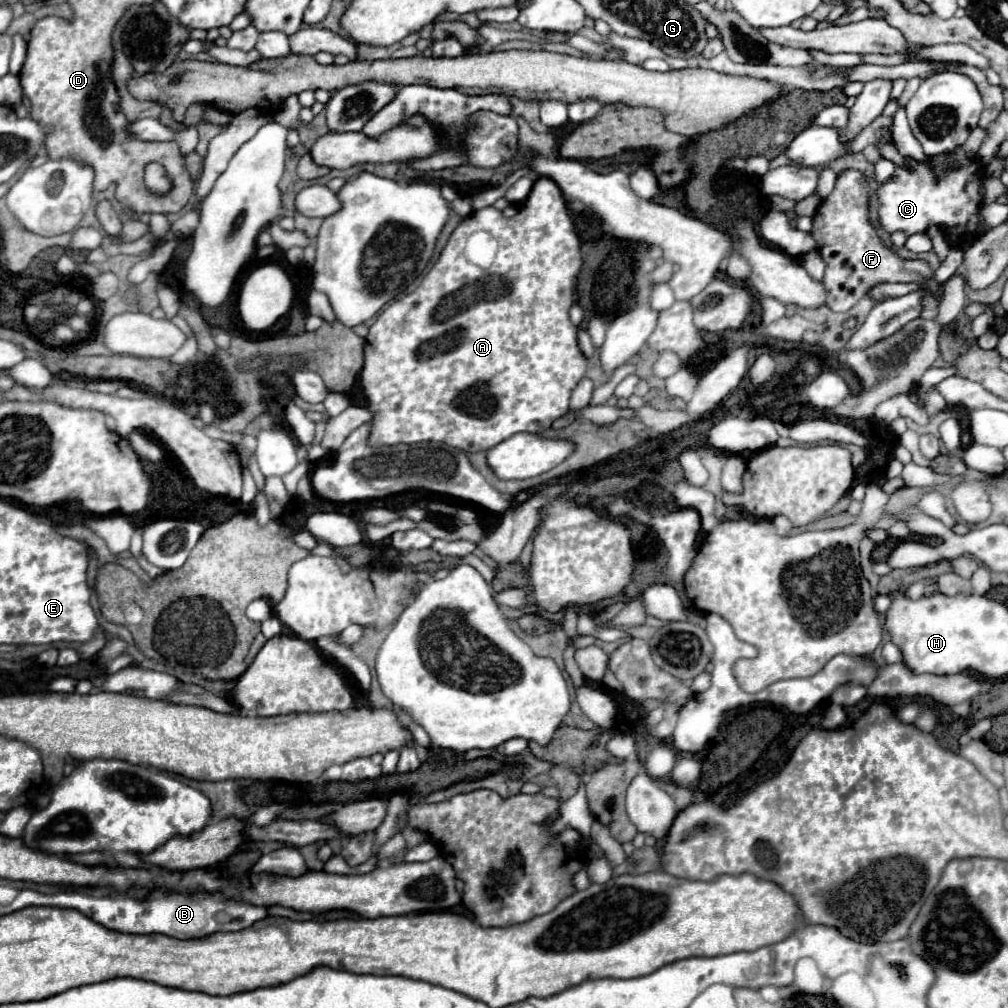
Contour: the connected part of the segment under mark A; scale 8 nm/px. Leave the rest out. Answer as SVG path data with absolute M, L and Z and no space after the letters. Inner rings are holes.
M539 177L525 201L525 207L513 217L503 217L501 211L497 211L493 207L479 209L479 211L471 213L469 217L465 217L459 223L459 227L453 231L453 235L449 237L449 241L447 241L443 253L439 255L439 259L435 261L435 265L423 277L421 285L417 285L417 289L411 295L405 295L403 299L393 301L385 311L379 313L375 323L369 327L369 335L365 337L365 361L363 361L363 371L361 371L361 387L363 387L363 395L369 403L367 409L373 413L371 431L367 437L367 443L371 443L371 447L399 445L399 443L411 445L411 443L421 443L421 441L433 441L433 443L451 445L461 451L477 453L477 451L487 451L487 449L495 447L497 443L509 439L511 435L515 435L519 431L539 435L545 429L549 429L555 419L559 419L561 415L565 415L569 411L571 393L577 387L577 383L585 377L585 369L587 369L587 359L577 345L577 327L569 319L569 307L575 301L573 299L575 281L581 271L583 257L581 257L581 239L575 233L575 225L571 221L565 199L561 193L553 193L553 185L555 183L551 179ZM475 231L487 231L499 241L499 251L495 255L495 261L487 269L471 265L463 253L467 237Z

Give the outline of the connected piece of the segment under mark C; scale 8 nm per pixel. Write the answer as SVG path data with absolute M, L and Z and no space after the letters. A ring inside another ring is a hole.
M955 149L951 153L933 157L931 159L931 167L927 167L923 163L917 163L915 159L909 159L909 163L911 163L911 169L897 167L895 179L883 183L879 187L879 191L877 191L877 197L879 197L879 219L881 219L883 229L887 229L889 233L905 231L907 235L913 235L913 233L923 233L929 225L937 225L939 229L955 227L959 237L967 235L969 239L975 239L975 229L979 225L979 207L981 207L981 199L983 199L983 179L979 175L981 173L979 161L963 155L961 149ZM953 159L959 161L957 167L949 165Z

